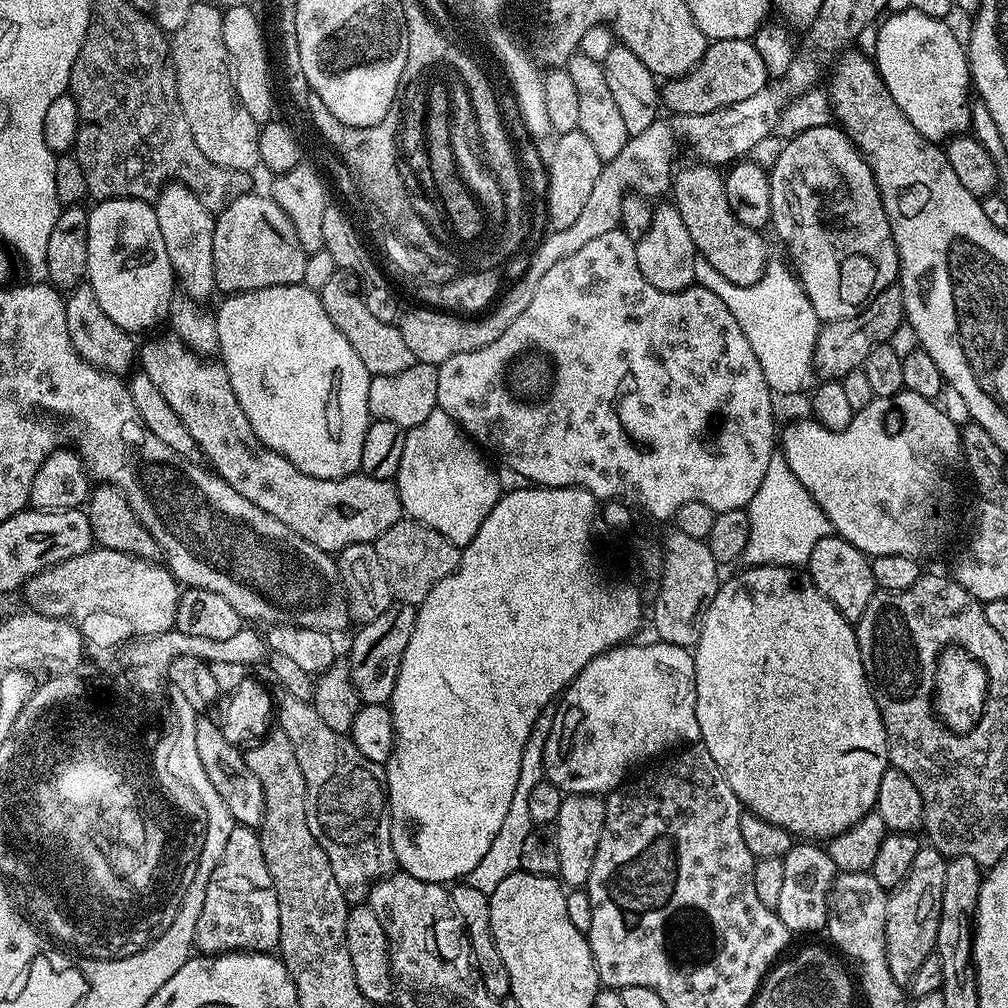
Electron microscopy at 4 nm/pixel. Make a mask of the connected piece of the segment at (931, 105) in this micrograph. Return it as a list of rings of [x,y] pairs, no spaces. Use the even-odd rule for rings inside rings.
[[[906,10],[892,12],[875,29],[877,32],[874,63],[890,98],[894,98],[894,102],[903,110],[906,118],[910,118],[910,126],[914,126],[914,130],[918,130],[922,138],[933,142],[947,142],[953,136],[963,136],[972,126],[972,100],[968,91],[972,92],[974,87],[972,72],[968,68],[968,53],[961,37],[959,40],[952,33],[948,22],[939,16],[927,16],[918,10]]]

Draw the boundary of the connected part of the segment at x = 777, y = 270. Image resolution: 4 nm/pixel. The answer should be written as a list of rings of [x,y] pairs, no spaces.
[[[697,256],[694,262],[696,284],[718,294],[718,298],[726,302],[726,310],[730,310],[738,326],[742,326],[742,334],[746,334],[746,342],[750,342],[758,357],[758,366],[762,366],[762,374],[766,374],[766,382],[776,394],[813,387],[812,351],[822,327],[822,321],[814,314],[814,306],[810,306],[810,298],[806,298],[795,271],[781,260],[769,259],[762,278],[750,286],[734,286],[734,282],[722,278],[706,258]]]

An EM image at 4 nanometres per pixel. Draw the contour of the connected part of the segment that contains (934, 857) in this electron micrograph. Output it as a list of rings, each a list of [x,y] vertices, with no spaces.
[[[921,846],[918,854],[914,854],[910,874],[906,874],[899,886],[891,889],[886,906],[886,960],[890,962],[894,982],[907,986],[914,974],[918,974],[922,961],[936,951],[947,865],[948,860],[936,848]]]

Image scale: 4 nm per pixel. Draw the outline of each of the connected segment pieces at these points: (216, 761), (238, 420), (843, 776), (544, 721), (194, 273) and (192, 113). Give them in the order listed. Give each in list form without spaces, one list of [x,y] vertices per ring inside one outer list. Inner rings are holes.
[[[197,719],[195,745],[198,746],[199,759],[206,770],[206,775],[210,777],[210,783],[213,784],[214,790],[218,790],[222,802],[226,802],[237,825],[241,828],[259,829],[264,817],[266,794],[262,794],[262,782],[258,782],[258,777],[250,770],[250,766],[246,766],[244,752],[226,740],[221,725],[215,719],[214,721]]]
[[[165,334],[165,336],[156,336],[145,344],[141,343],[138,348],[138,364],[146,374],[150,374],[150,382],[158,386],[162,398],[166,398],[170,406],[174,406],[174,414],[178,414],[186,430],[190,430],[190,438],[194,438],[199,455],[209,460],[207,463],[211,471],[223,478],[230,486],[234,486],[234,490],[238,490],[242,498],[254,502],[258,510],[266,510],[266,514],[278,518],[282,526],[290,526],[294,534],[306,538],[306,542],[318,546],[318,550],[338,554],[346,546],[373,543],[404,516],[404,507],[392,480],[379,480],[363,474],[329,480],[314,478],[310,474],[302,474],[302,470],[298,470],[294,462],[287,460],[281,452],[267,448],[254,434],[242,406],[238,406],[238,398],[230,386],[230,378],[223,363],[201,358],[197,352],[188,349],[177,336]]]
[[[778,564],[748,566],[737,576],[721,583],[716,597],[704,609],[698,624],[694,645],[694,674],[696,675],[696,713],[698,714],[699,743],[708,751],[710,758],[718,762],[718,770],[730,782],[730,790],[738,794],[741,805],[755,816],[761,816],[774,826],[791,832],[793,837],[808,842],[827,842],[833,836],[841,836],[860,819],[873,811],[878,798],[878,785],[882,774],[890,767],[888,763],[888,739],[882,722],[882,714],[874,702],[872,688],[868,685],[866,670],[862,666],[862,654],[858,650],[858,638],[853,621],[847,620],[813,585],[807,575],[796,568]]]
[[[557,703],[547,704],[539,711],[537,718],[534,720],[534,726],[531,727],[530,735],[522,750],[521,765],[518,770],[518,783],[514,790],[513,801],[510,802],[510,811],[502,822],[502,827],[498,834],[491,842],[487,854],[479,862],[478,866],[470,872],[466,878],[466,883],[476,890],[491,895],[503,878],[508,878],[511,873],[521,869],[521,856],[524,842],[528,833],[534,830],[530,810],[527,808],[527,799],[530,793],[538,786],[538,782],[545,779],[544,775],[544,756],[546,740],[553,730],[554,717],[557,713]]]
[[[169,182],[160,190],[154,201],[158,230],[162,230],[162,242],[166,242],[166,254],[170,254],[173,273],[183,295],[192,300],[208,302],[217,291],[214,278],[214,226],[216,216],[191,192],[185,184]]]
[[[193,3],[190,14],[186,14],[186,22],[170,36],[172,69],[176,75],[178,102],[190,126],[190,134],[194,134],[194,142],[198,142],[198,150],[202,150],[210,162],[218,162],[218,166],[251,173],[252,167],[260,164],[260,125],[250,118],[232,85],[226,38],[222,38],[223,17],[219,7]]]

